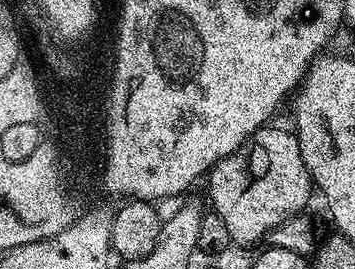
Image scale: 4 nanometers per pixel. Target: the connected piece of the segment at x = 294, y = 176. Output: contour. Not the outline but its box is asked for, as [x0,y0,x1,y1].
[209,124,312,246]

